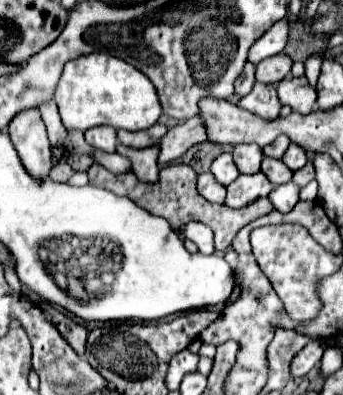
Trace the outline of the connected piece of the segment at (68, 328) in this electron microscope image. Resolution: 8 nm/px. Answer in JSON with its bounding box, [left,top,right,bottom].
[48,311,88,355]

